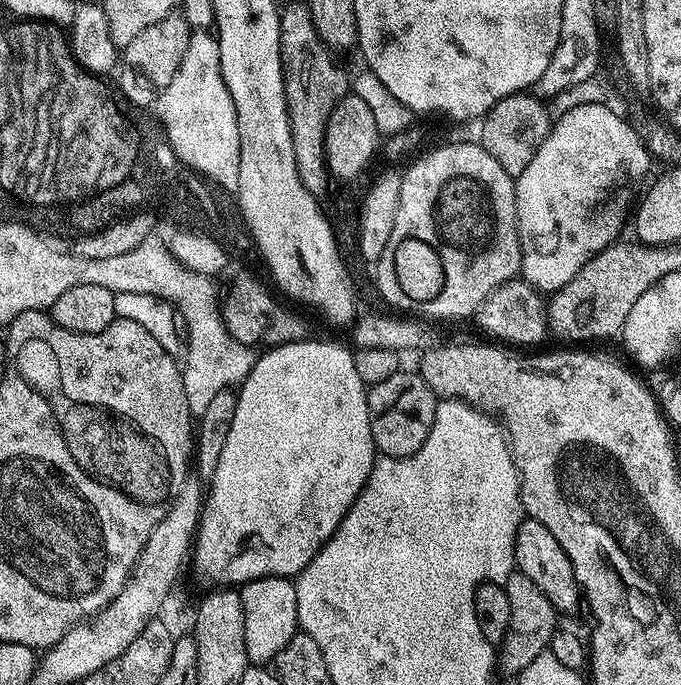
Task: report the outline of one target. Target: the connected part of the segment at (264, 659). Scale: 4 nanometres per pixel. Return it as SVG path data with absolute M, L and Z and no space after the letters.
M287 576L258 578L239 589L246 630L246 654L252 666L268 666L298 630L298 594Z

